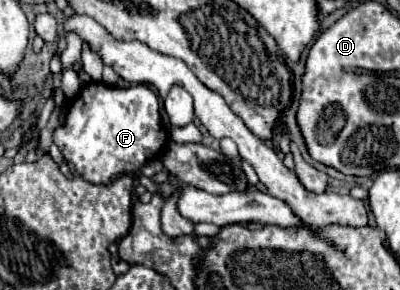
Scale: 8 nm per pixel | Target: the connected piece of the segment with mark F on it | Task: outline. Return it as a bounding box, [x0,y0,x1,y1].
[53,83,169,185]

